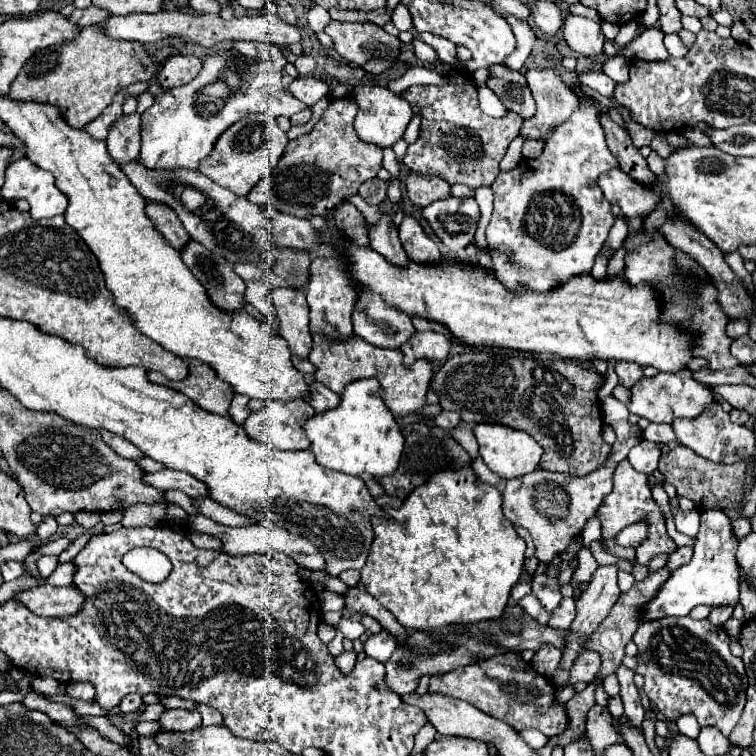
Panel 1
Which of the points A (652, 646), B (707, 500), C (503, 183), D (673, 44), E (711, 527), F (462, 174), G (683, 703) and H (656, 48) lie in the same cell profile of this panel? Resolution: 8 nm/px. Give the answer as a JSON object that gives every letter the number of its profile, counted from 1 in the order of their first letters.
{"A":1,"B":2,"C":3,"D":4,"E":5,"F":6,"G":1,"H":7}

